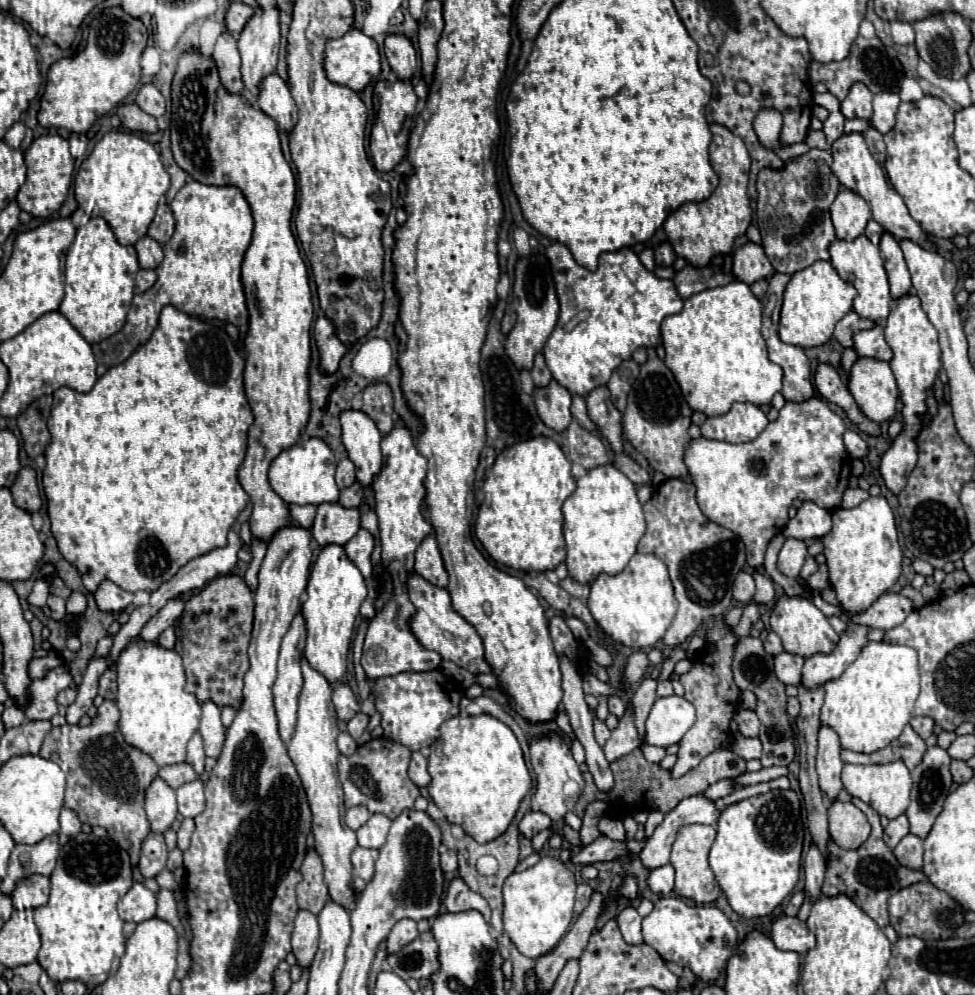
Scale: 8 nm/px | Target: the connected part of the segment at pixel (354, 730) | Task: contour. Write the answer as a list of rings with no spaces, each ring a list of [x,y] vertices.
[[[357,712],[357,714],[349,720],[349,724],[347,724],[347,732],[357,740],[357,738],[365,732],[367,724],[369,724],[369,716],[363,714],[363,712]]]

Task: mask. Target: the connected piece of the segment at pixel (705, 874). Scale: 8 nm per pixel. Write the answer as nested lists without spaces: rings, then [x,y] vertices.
[[[689,824],[683,826],[677,834],[677,840],[673,842],[671,850],[671,866],[675,868],[675,892],[683,898],[689,898],[697,904],[711,904],[717,900],[721,894],[721,886],[715,880],[715,874],[709,866],[709,848],[715,840],[715,826],[705,826],[705,824]]]

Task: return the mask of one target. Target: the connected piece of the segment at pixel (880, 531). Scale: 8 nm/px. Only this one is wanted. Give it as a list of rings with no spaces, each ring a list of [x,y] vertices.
[[[871,496],[859,506],[833,512],[833,530],[823,538],[829,580],[845,610],[863,612],[901,576],[903,552],[897,540],[893,512],[883,496]]]

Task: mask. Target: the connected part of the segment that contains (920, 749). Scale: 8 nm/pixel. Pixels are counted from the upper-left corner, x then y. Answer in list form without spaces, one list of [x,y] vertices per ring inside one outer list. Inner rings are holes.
[[[907,724],[903,734],[897,740],[893,740],[887,748],[877,750],[873,754],[859,754],[859,752],[843,748],[841,760],[851,762],[851,764],[887,764],[887,762],[903,760],[907,768],[913,770],[915,764],[919,764],[919,760],[923,758],[925,750],[927,750],[925,740]]]

